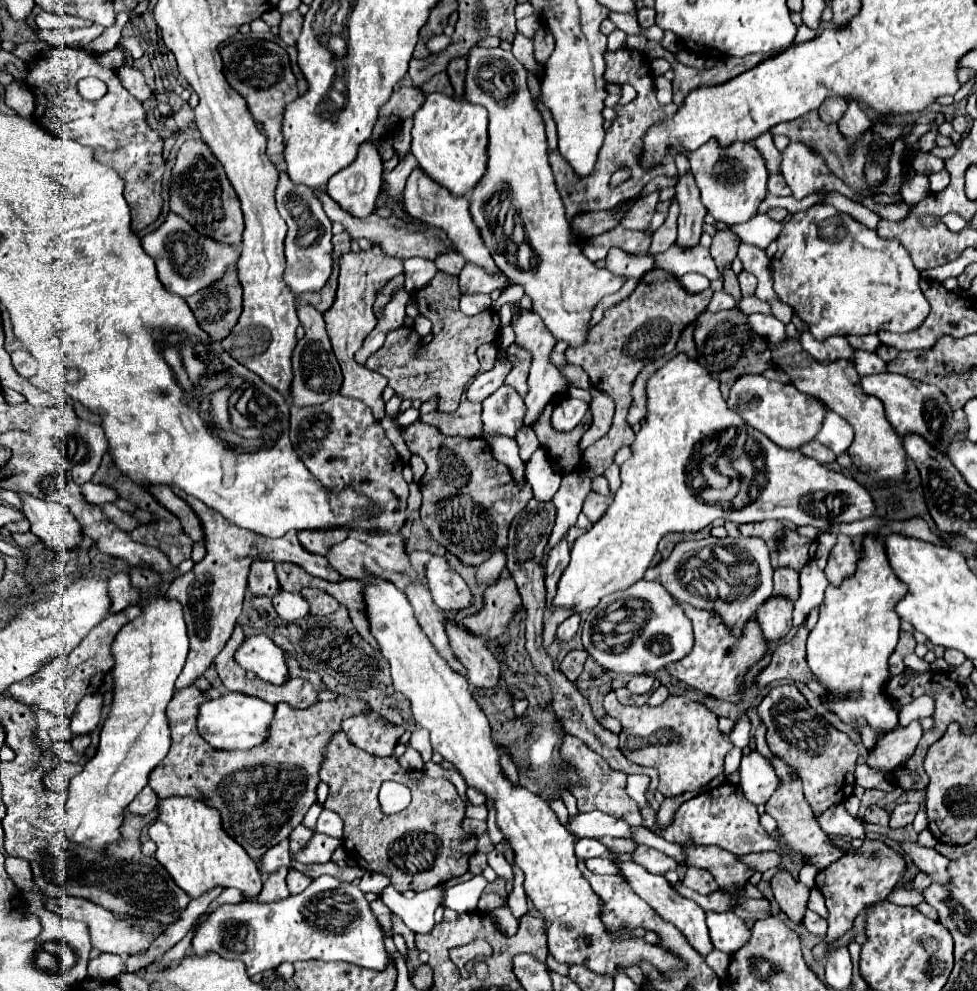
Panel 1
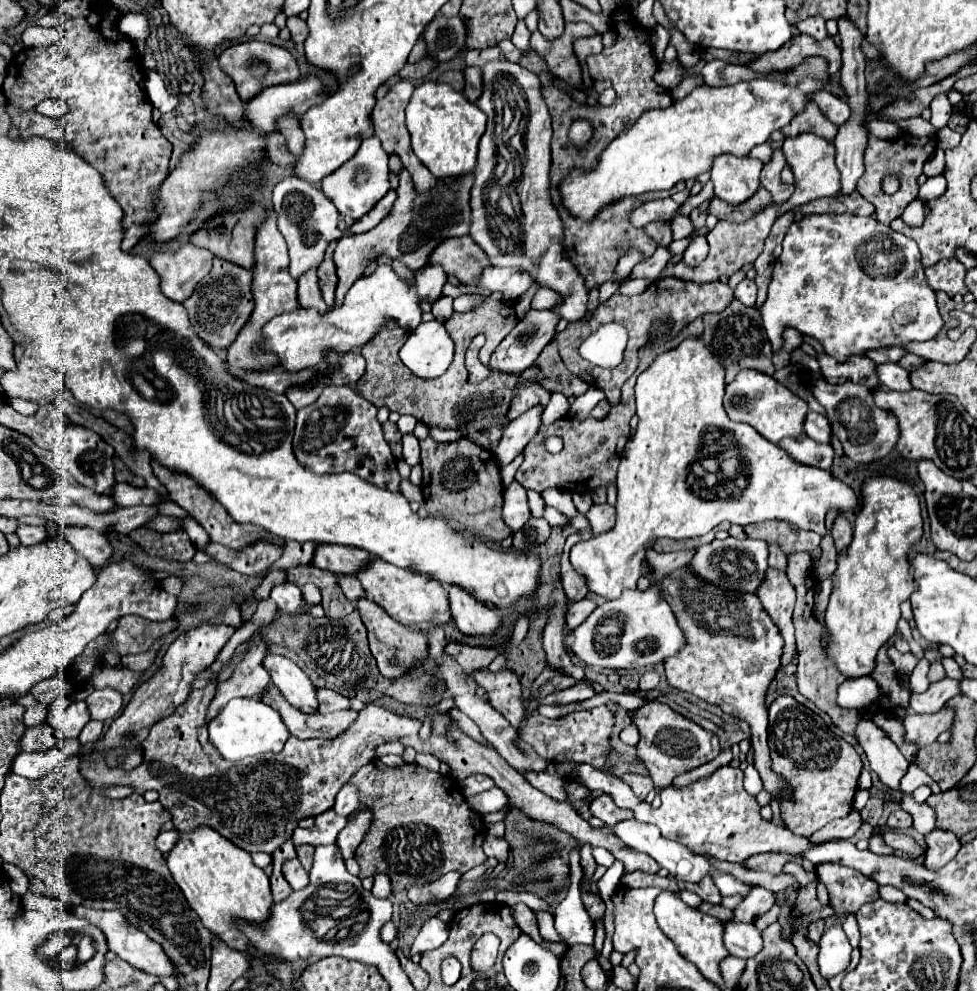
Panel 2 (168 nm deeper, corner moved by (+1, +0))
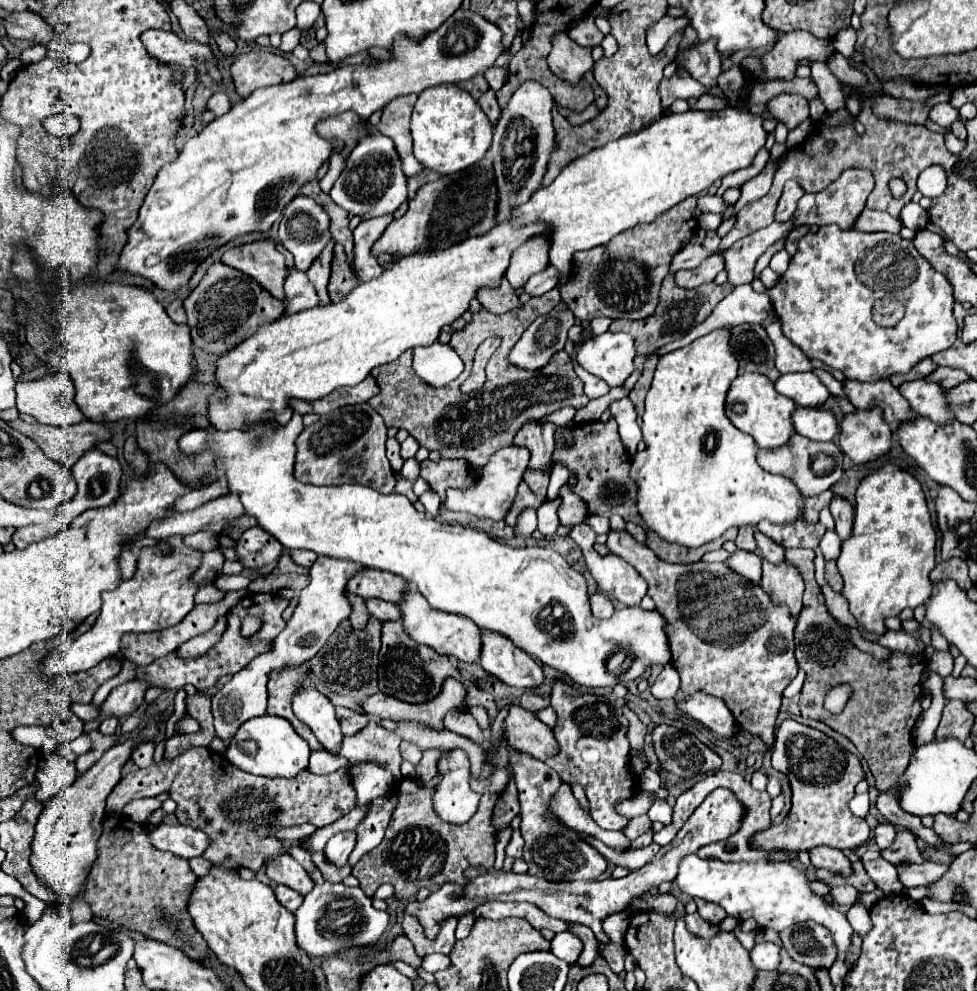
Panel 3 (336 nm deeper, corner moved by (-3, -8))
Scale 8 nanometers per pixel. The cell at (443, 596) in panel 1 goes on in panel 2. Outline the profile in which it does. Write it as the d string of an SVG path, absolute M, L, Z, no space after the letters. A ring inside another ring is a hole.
M449 585L449 609L453 625L461 633L491 635L501 623L499 611L481 601L473 601L473 597L457 585Z

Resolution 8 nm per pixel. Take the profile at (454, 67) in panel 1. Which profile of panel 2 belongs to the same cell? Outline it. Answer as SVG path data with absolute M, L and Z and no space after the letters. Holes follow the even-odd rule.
M465 67L463 69L463 75L465 75L465 89L463 89L463 95L475 103L477 95L481 95L481 69L479 67Z

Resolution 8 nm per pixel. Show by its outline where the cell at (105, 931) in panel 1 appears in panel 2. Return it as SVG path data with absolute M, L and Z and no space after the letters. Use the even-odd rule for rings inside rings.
M71 905L71 911L77 917L83 917L91 925L99 927L103 931L105 939L107 939L109 951L113 951L117 957L131 963L135 969L141 969L141 971L151 973L151 975L175 975L175 969L171 967L173 963L169 961L169 957L165 957L161 945L157 945L153 939L149 939L141 929L133 927L129 921L125 921L121 911L117 911L117 909L113 909L113 911L97 911L97 909L87 909L87 907L79 907L79 905Z

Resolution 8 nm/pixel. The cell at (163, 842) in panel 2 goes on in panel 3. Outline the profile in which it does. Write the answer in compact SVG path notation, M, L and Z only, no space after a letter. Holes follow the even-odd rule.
M151 823L153 829L149 833L151 843L161 849L161 851L169 851L177 857L183 859L193 859L193 857L201 857L205 853L205 849L211 845L211 839L199 831L199 829L191 829L189 825L165 825L165 823Z

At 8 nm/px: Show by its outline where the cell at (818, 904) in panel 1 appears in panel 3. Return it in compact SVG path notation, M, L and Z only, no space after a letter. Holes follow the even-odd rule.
M853 885L833 887L833 889L831 889L831 895L833 895L835 905L845 905L845 907L851 907L851 905L861 897L861 893L859 893Z

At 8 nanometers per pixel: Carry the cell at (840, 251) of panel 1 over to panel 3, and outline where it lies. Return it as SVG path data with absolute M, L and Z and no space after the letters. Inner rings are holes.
M823 225L815 233L807 233L799 241L791 265L779 283L769 289L775 313L783 323L783 335L799 347L809 359L817 359L827 367L839 369L847 379L881 381L893 373L909 373L919 361L949 349L957 337L957 321L953 317L953 289L947 277L935 271L915 249L911 241L891 233L843 231L839 225ZM893 295L905 301L905 317L897 327L877 327L871 319L875 299Z

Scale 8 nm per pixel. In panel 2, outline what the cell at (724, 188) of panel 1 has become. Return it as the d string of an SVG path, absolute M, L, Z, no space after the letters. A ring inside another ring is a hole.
M725 153L713 157L713 165L709 171L713 183L713 197L729 205L745 203L759 189L761 169L763 163L749 155L735 157Z

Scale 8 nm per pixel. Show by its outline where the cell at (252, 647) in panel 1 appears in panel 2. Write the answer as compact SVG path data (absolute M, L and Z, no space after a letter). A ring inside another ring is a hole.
M267 653L263 665L269 671L273 685L295 709L301 709L303 713L315 713L315 687L311 685L309 677L289 657Z

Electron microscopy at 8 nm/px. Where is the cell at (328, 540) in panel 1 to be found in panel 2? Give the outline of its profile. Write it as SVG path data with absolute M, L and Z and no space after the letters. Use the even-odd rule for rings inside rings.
M315 545L313 565L337 575L355 575L369 561L369 557L371 557L369 553L357 547Z

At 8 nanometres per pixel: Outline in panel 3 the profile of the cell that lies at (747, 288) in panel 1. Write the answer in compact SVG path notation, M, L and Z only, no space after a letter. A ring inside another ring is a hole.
M749 283L737 285L701 325L691 329L685 337L663 345L655 353L659 353L659 357L667 355L669 351L685 347L697 337L711 333L715 329L721 329L721 327L733 327L733 325L743 325L743 323L749 323L749 325L763 323L769 311L771 311L771 299L767 293L757 293Z

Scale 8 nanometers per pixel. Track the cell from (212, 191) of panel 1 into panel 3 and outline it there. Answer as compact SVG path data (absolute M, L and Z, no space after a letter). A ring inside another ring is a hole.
M271 239L247 243L237 249L231 249L221 257L221 261L253 277L275 299L281 299L281 301L285 299L283 283L289 269L285 265L283 255L275 249L275 243Z

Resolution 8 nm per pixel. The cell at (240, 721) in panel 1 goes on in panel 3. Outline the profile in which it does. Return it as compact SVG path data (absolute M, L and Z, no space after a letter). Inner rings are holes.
M257 717L253 721L247 721L237 731L237 737L231 741L231 745L225 751L225 757L231 765L235 765L241 771L247 771L251 775L263 775L263 777L285 777L293 779L297 773L305 771L309 767L309 745L303 737L299 737L289 721L283 717ZM249 745L255 745L255 751L249 751Z

